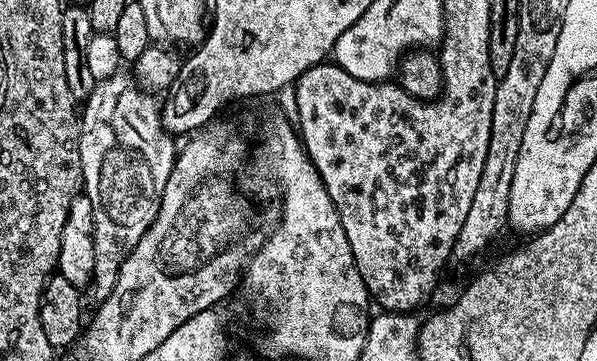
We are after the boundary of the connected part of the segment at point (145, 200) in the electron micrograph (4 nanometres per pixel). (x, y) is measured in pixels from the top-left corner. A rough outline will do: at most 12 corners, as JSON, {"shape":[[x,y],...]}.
{"shape":[[127,71],[82,104],[90,288],[150,230],[178,144]]}

